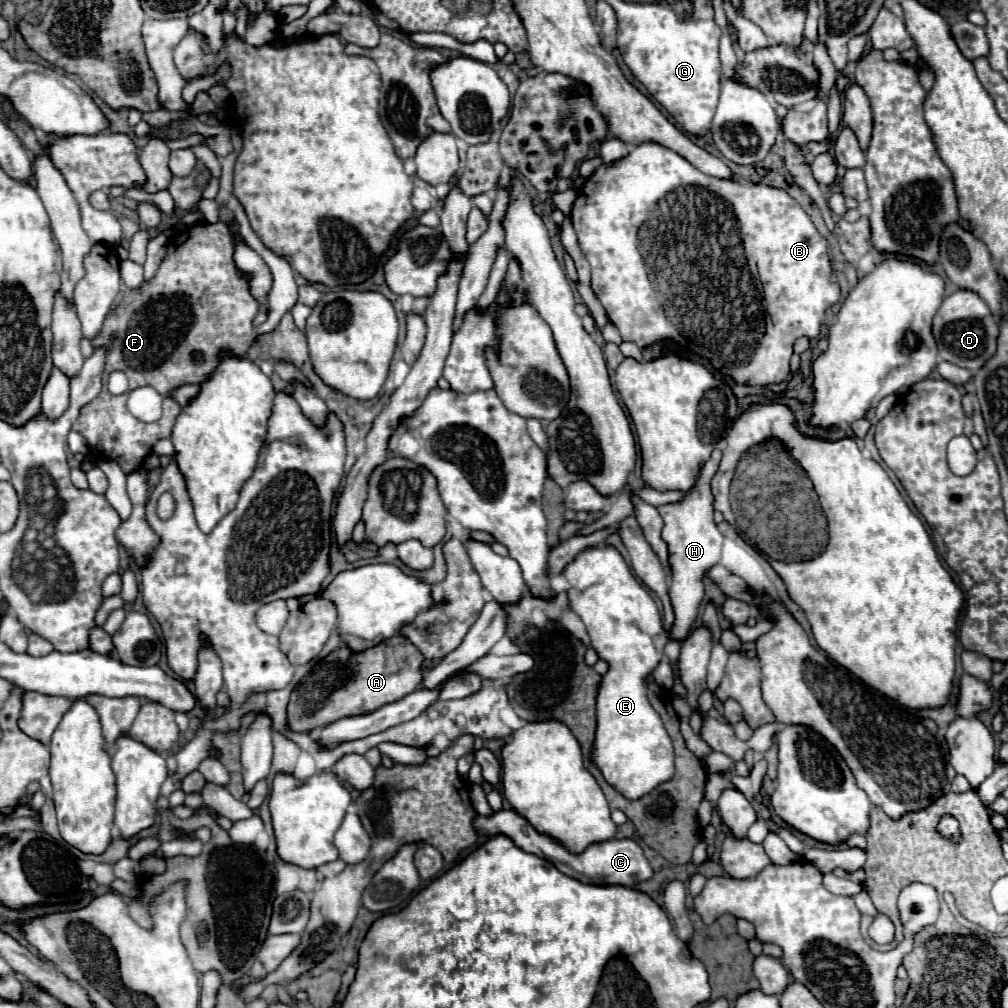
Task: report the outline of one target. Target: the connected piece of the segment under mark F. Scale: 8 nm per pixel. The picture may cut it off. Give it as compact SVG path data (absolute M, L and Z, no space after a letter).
M227 205L219 207L217 223L199 223L187 231L181 231L167 243L167 255L161 261L155 277L145 281L141 287L127 291L111 315L105 319L99 335L91 341L93 349L107 349L103 383L107 385L107 377L113 371L125 371L129 377L129 391L149 385L157 389L161 395L167 391L185 385L185 383L201 383L209 373L213 373L217 365L219 351L233 351L237 355L245 355L255 329L253 319L259 311L259 301L251 297L247 289L247 277L235 269L235 245L241 241L241 235L231 233L233 213Z

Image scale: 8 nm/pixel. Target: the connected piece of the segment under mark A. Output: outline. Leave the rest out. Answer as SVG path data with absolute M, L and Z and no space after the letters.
M395 635L361 653L351 653L347 645L341 645L325 659L319 659L293 689L287 709L289 725L293 731L313 731L343 717L371 713L419 689L425 673L423 653L405 635Z

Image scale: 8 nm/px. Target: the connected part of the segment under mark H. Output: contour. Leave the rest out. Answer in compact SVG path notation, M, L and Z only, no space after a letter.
M715 449L711 453L711 459L703 465L699 479L695 485L683 493L683 499L677 503L661 505L659 515L665 521L663 527L663 539L669 545L669 563L671 563L671 603L675 609L675 625L671 629L671 637L675 639L685 639L695 617L699 603L703 599L703 573L719 563L721 559L721 547L723 547L723 535L719 533L715 521L713 521L713 493L711 493L711 479L719 467L721 461L721 451Z

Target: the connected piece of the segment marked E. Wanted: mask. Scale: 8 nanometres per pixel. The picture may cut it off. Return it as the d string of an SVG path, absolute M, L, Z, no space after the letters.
M603 543L595 545L595 549L583 549L563 569L563 575L571 583L567 591L571 609L583 619L597 655L609 663L597 695L595 765L601 769L605 781L621 795L639 799L673 777L671 739L661 717L649 705L645 687L645 677L659 665L669 639L661 623L661 613L613 545Z

